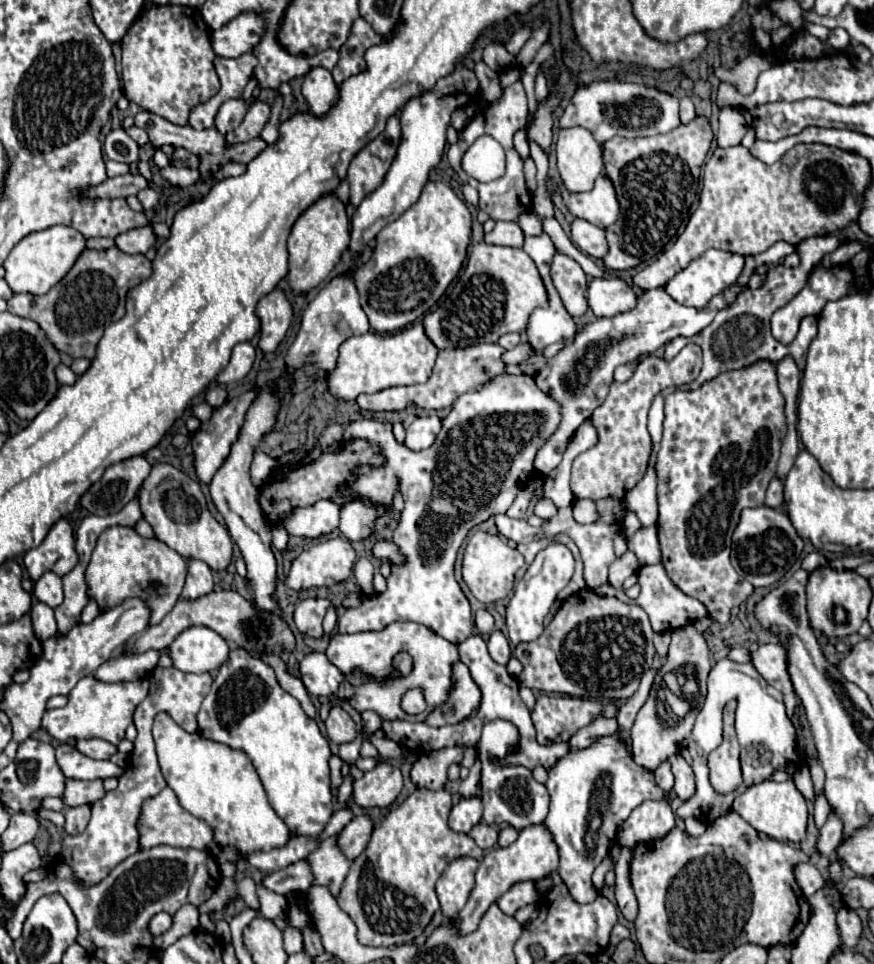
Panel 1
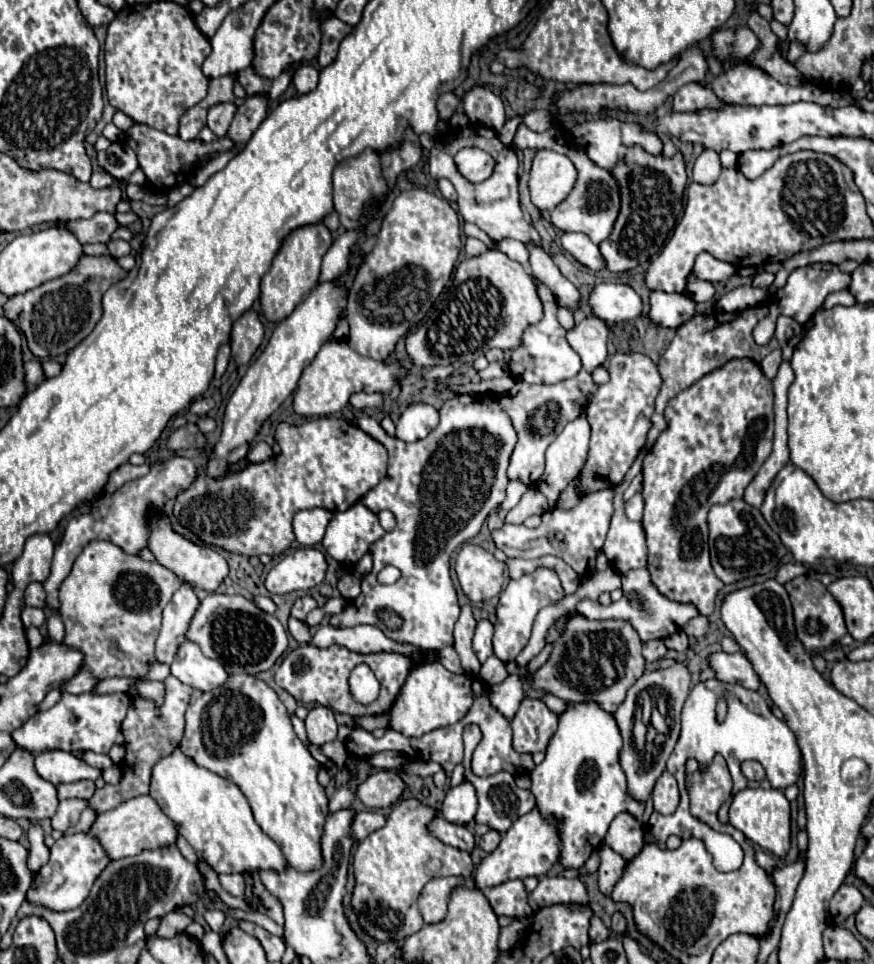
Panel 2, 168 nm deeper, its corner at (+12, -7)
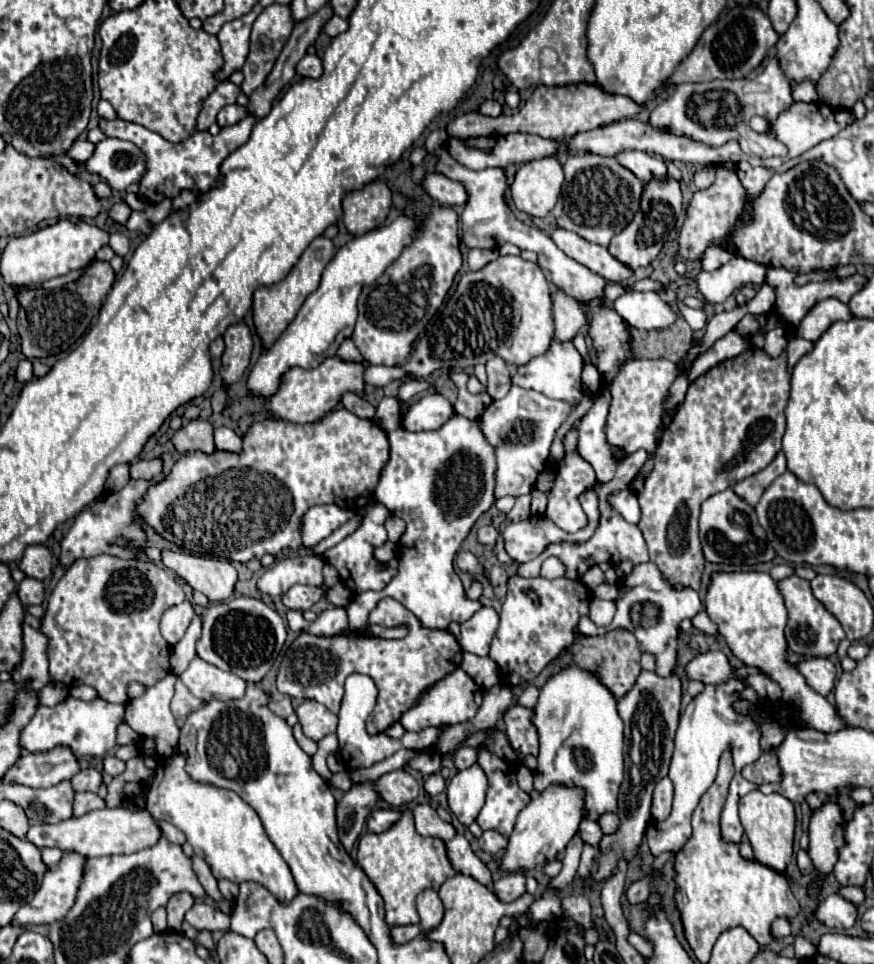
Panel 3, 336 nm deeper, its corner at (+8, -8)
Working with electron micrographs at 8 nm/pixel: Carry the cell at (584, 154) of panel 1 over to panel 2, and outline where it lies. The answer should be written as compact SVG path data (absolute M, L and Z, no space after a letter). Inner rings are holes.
M539 150L529 170L529 192L531 202L543 212L555 208L567 198L575 186L577 170L573 162L559 152Z

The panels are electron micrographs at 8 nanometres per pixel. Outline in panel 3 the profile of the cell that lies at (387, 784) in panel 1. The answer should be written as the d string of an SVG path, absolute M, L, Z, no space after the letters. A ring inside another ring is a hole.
M403 769L385 773L383 777L379 777L375 781L373 789L379 793L379 797L383 801L387 801L389 805L395 805L395 807L411 803L413 799L417 799L417 793L419 793L417 781Z

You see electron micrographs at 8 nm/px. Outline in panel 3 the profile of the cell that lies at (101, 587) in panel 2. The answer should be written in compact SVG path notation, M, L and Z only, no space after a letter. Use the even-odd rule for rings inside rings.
M97 555L89 559L77 559L65 575L59 579L47 601L47 613L41 621L41 631L49 637L49 673L51 679L61 681L69 687L73 685L91 685L97 689L99 697L105 701L123 701L127 703L127 685L139 681L145 687L155 685L163 679L169 669L171 647L163 641L159 631L159 619L171 605L177 605L185 599L183 587L177 579L153 565L151 561L141 559L119 559L113 555Z

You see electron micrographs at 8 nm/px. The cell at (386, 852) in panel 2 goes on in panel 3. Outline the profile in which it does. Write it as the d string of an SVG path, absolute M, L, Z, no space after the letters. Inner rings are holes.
M405 809L391 829L379 835L365 833L359 839L357 863L383 897L385 921L389 927L417 925L419 913L415 909L415 897L429 887L441 887L447 879L457 875L447 857L445 843L441 839L421 837L415 831L415 819L411 809Z

